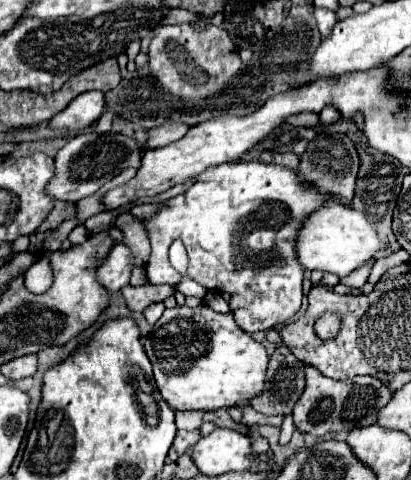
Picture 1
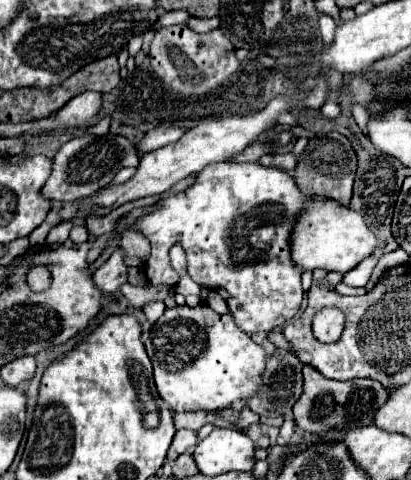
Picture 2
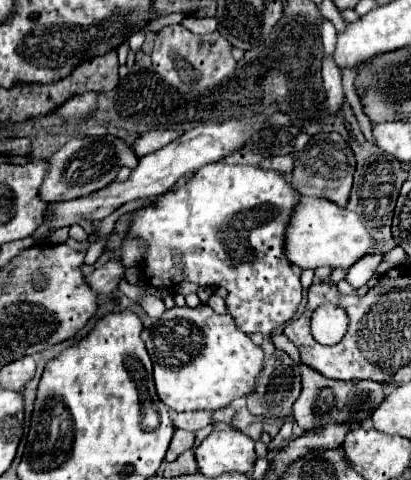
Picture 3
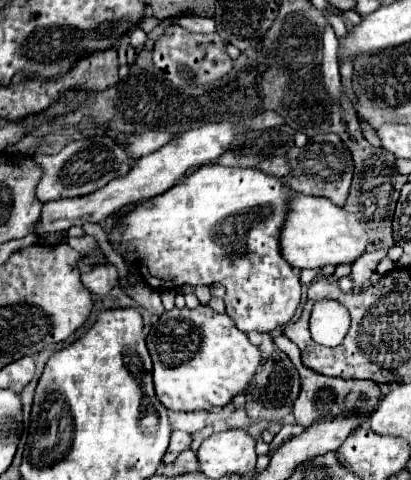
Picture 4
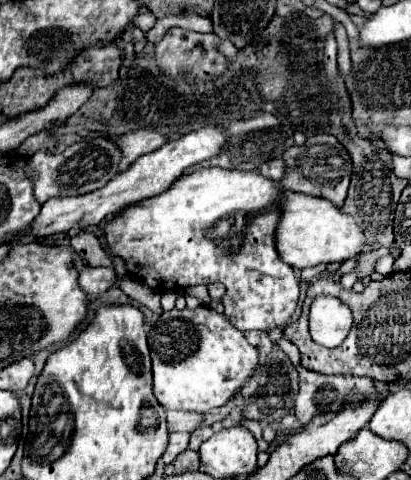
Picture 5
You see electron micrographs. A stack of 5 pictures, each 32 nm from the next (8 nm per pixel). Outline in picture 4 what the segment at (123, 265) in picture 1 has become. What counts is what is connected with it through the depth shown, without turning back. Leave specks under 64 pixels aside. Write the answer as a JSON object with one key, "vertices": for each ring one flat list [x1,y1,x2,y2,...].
{"vertices":[[102,264,102,266,96,266,94,270,82,274,82,282,92,294,106,296,114,286,118,286,120,274,114,264]]}

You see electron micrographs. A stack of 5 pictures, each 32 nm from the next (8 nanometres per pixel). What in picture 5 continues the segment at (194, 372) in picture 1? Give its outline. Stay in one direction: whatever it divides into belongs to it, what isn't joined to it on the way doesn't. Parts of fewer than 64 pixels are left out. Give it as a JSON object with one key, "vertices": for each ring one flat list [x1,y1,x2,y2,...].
{"vertices":[[198,306,194,310,168,310,162,312,158,322,148,332,148,346,152,354,152,374,154,374,154,396,166,410,190,410,190,412,210,412,212,408,224,406,240,388,250,380,252,372,258,368,258,352,246,336,232,326,232,322,212,310,210,306]]}

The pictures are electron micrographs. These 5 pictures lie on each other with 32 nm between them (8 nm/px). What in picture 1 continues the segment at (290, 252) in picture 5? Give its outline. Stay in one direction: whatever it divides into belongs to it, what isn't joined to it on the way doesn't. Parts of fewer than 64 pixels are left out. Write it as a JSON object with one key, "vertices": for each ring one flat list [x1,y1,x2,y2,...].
{"vertices":[[326,202,324,208,316,210,306,222,304,228,298,234,298,260,306,270,320,270,330,272,340,278,346,278,348,274,362,268,366,262,378,256,382,244,380,238,372,226,372,222,362,214,356,212,350,206,344,206,340,202]]}

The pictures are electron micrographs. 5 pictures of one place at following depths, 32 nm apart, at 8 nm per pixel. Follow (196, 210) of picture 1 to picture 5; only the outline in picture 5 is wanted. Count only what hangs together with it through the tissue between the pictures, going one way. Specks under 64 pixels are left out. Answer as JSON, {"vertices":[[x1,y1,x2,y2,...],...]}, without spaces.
{"vertices":[[218,166,200,168,192,174,184,174,166,192,124,208,112,218,112,222,106,224,104,232,110,250,126,262,128,272,136,274,152,290,164,292,194,284,222,282,226,286,224,314,228,320,242,332,266,332,286,326,300,298,300,282,276,250,276,228,282,216,282,192,284,190,278,182,260,176,256,170,228,170]]}

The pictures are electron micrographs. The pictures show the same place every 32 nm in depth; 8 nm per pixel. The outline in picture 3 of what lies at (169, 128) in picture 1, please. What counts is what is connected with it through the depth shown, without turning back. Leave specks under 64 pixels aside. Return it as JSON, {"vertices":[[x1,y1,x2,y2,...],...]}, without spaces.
{"vertices":[[160,128,160,130,148,130,144,132,136,142,134,142,134,152,138,158,146,156,148,152,154,152,162,146,166,146,168,142,174,142,180,136,180,132,176,130,168,130,168,128]]}

